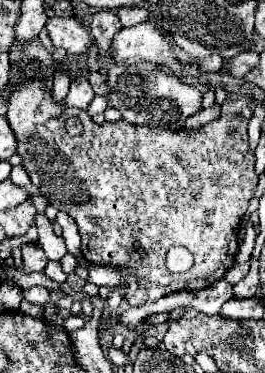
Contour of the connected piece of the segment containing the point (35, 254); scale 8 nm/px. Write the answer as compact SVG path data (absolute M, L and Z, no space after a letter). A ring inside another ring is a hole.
M27 243L21 247L23 249L23 263L17 267L23 273L33 273L33 271L43 271L43 267L47 265L47 257L43 253L43 249L39 247L39 243Z

